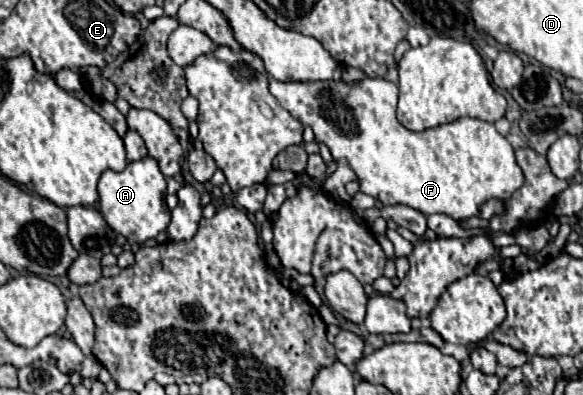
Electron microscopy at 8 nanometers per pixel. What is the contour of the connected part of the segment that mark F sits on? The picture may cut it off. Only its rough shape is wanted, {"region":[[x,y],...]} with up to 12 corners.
{"region":[[278,82],[270,92],[382,204],[464,220],[524,182],[494,124],[424,132],[398,86]]}

